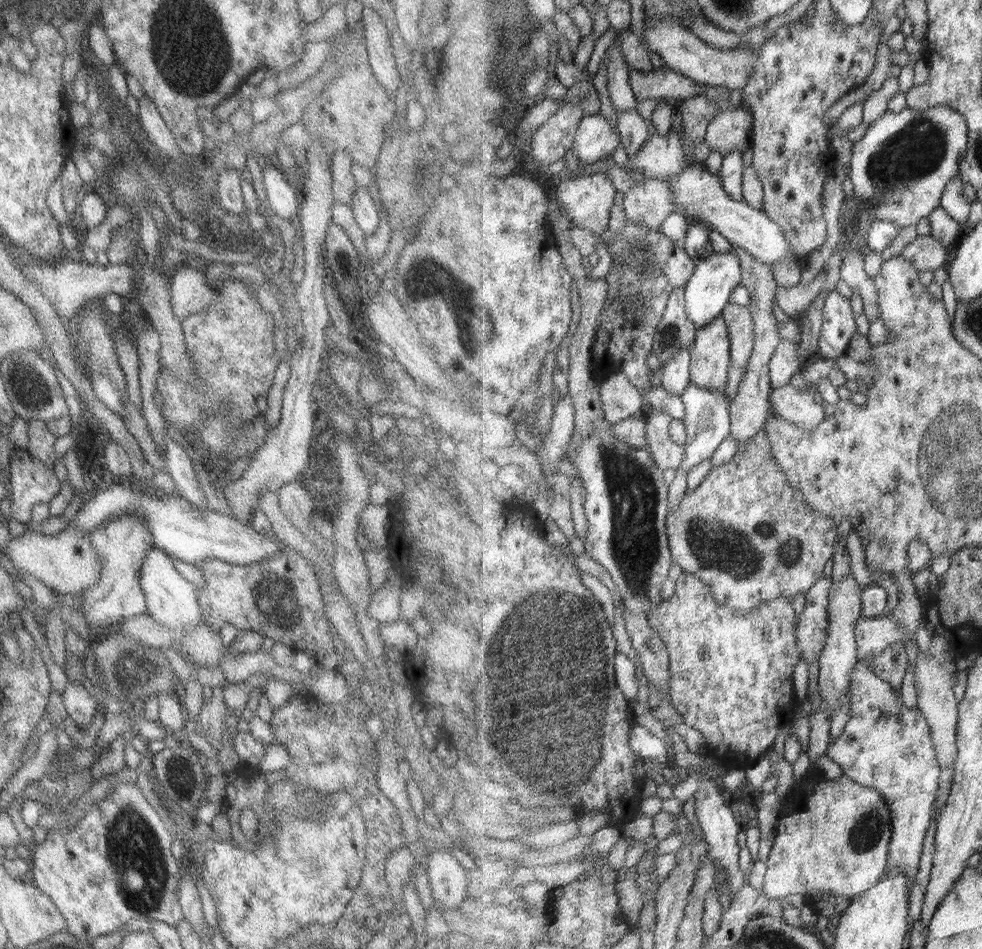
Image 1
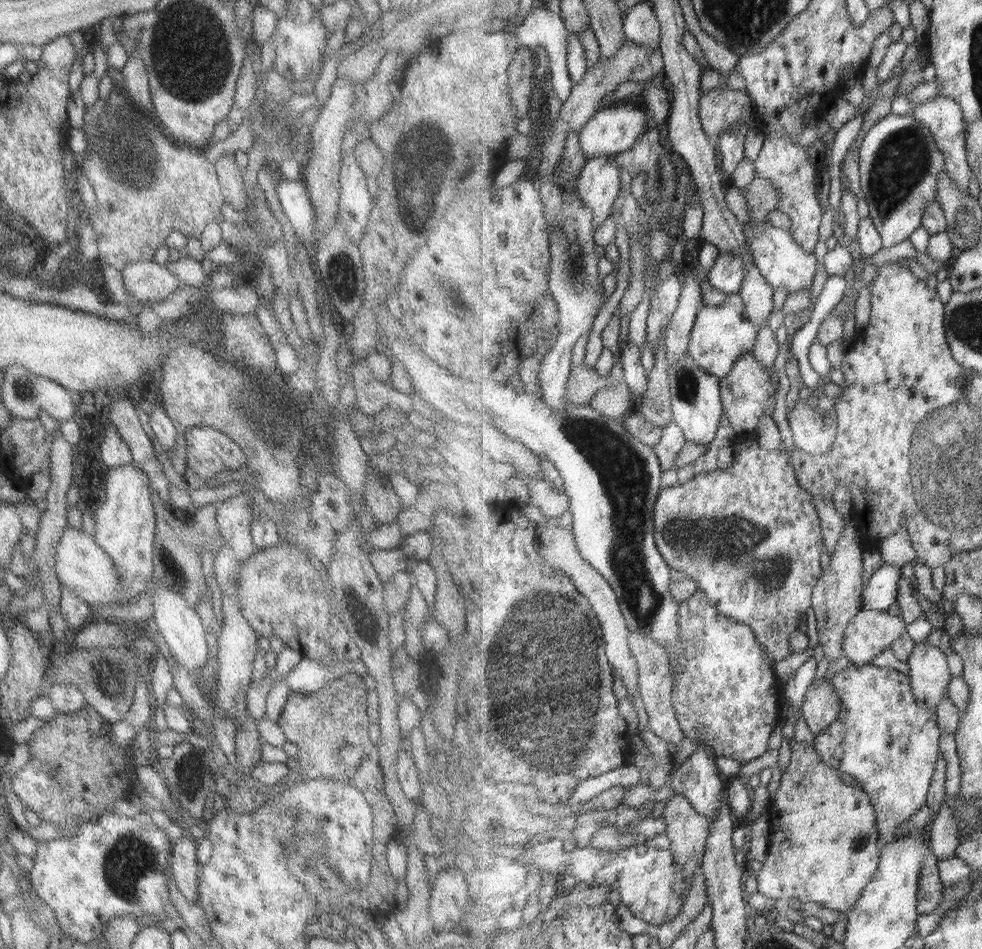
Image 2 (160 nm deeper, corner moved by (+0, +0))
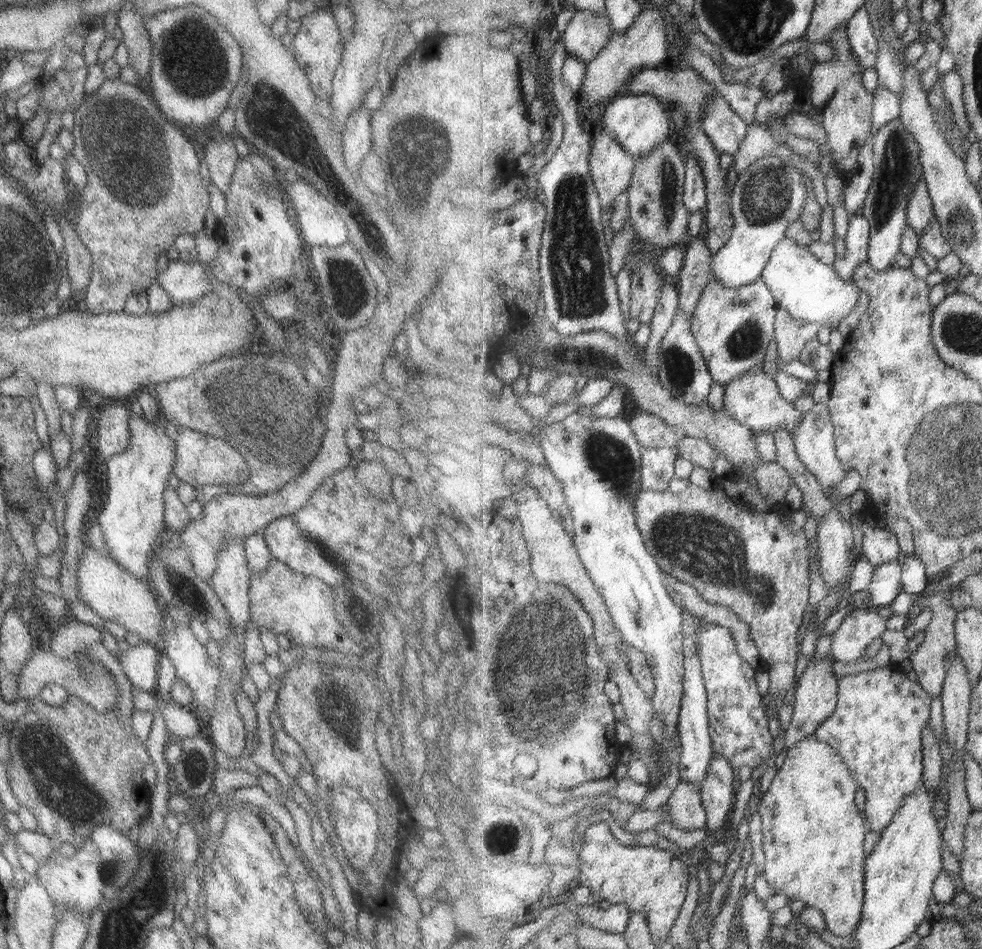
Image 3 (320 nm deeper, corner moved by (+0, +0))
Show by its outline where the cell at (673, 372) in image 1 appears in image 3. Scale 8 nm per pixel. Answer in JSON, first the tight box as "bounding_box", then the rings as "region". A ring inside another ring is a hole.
{"bounding_box":[676,238,714,314],"region":[[[699,238],[689,242],[686,246],[684,265],[676,279],[680,305],[679,311],[692,314],[696,309],[703,289],[712,280],[712,260],[714,254],[707,238]]]}

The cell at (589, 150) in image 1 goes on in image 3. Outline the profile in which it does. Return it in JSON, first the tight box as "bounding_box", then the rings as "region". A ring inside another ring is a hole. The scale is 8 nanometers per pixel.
{"bounding_box":[602,94,671,157],"region":[[[621,94],[605,105],[602,130],[611,133],[622,148],[634,157],[647,156],[669,141],[671,136],[671,120],[665,103],[649,95]]]}

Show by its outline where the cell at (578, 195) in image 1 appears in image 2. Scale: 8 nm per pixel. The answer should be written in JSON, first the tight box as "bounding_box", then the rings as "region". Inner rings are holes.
{"bounding_box":[575,156,621,223],"region":[[[614,156],[582,160],[575,186],[581,202],[593,211],[594,223],[605,222],[621,194],[621,170]]]}

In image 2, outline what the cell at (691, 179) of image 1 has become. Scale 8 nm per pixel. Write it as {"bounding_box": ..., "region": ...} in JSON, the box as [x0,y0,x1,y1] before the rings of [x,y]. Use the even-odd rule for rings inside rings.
{"bounding_box":[744,222,819,293],"region":[[[752,222],[752,226],[744,226],[749,240],[749,248],[759,267],[761,274],[772,284],[774,290],[786,288],[789,293],[808,290],[813,292],[813,282],[819,272],[819,258],[812,252],[807,252],[802,244],[795,240],[794,233],[789,229],[779,228],[768,222]]]}

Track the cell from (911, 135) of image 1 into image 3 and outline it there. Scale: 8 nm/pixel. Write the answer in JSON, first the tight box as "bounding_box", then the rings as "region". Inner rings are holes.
{"bounding_box":[862,117,922,272],"region":[[[898,117],[883,126],[875,135],[874,165],[875,176],[871,185],[869,196],[862,207],[862,215],[869,219],[871,236],[869,236],[869,250],[867,250],[867,262],[877,272],[887,270],[893,266],[895,256],[901,248],[901,236],[903,230],[909,225],[907,208],[910,207],[910,192],[922,176],[922,146],[918,138],[911,135],[907,126]]]}

